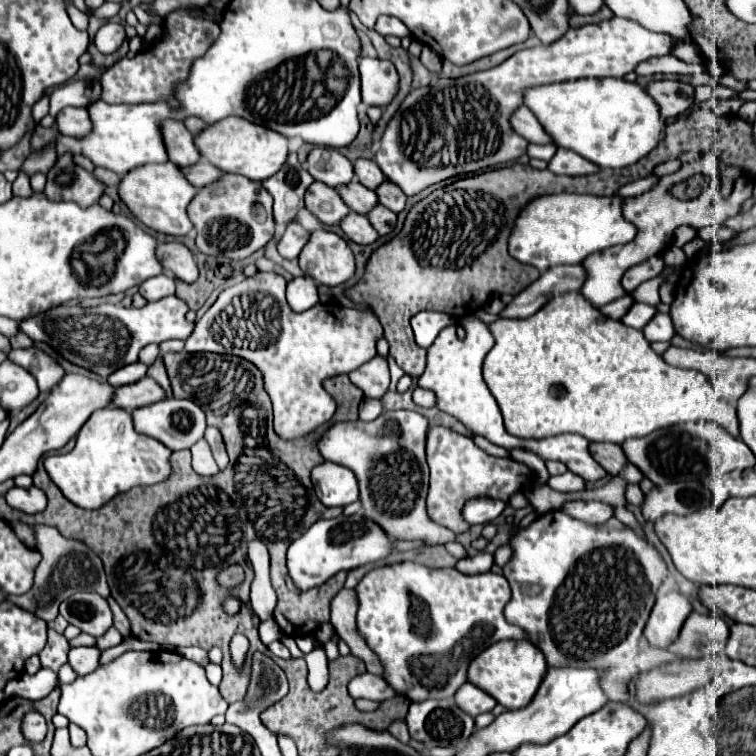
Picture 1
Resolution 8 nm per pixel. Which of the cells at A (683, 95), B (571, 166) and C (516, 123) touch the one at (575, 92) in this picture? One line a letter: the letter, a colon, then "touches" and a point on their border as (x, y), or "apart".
A: touches (655, 103)
B: touches (580, 155)
C: touches (539, 122)

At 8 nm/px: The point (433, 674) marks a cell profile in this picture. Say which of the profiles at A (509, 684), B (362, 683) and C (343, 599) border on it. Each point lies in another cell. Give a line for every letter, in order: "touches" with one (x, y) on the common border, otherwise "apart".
A: touches (486, 648)
B: touches (389, 685)
C: touches (362, 637)

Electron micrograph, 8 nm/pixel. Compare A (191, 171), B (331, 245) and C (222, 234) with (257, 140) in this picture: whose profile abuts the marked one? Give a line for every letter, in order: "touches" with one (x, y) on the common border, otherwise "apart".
A: touches (212, 164)
B: apart
C: touches (242, 175)

